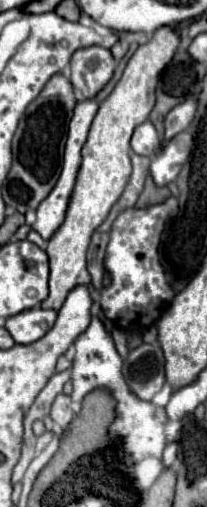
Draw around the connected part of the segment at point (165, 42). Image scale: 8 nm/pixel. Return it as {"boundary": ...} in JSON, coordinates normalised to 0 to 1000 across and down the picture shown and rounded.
{"boundary":[[[821,51],[763,55],[725,83],[667,91],[667,99],[618,118],[580,162],[560,166],[541,185],[483,205],[464,233],[444,237],[425,276],[396,292],[396,323],[367,347],[357,379],[329,398],[319,430],[300,446],[261,458],[261,465],[232,473],[222,501],[242,513],[242,556],[232,556],[242,580],[193,600],[203,607],[280,611],[309,600],[329,576],[377,560],[415,560],[444,576],[464,576],[415,529],[415,493],[425,493],[444,458],[512,434],[531,410],[599,379],[599,367],[638,339],[628,268],[667,245],[715,237],[754,201],[744,181],[754,181],[773,142],[831,118],[860,95],[860,83],[870,79]]]}

